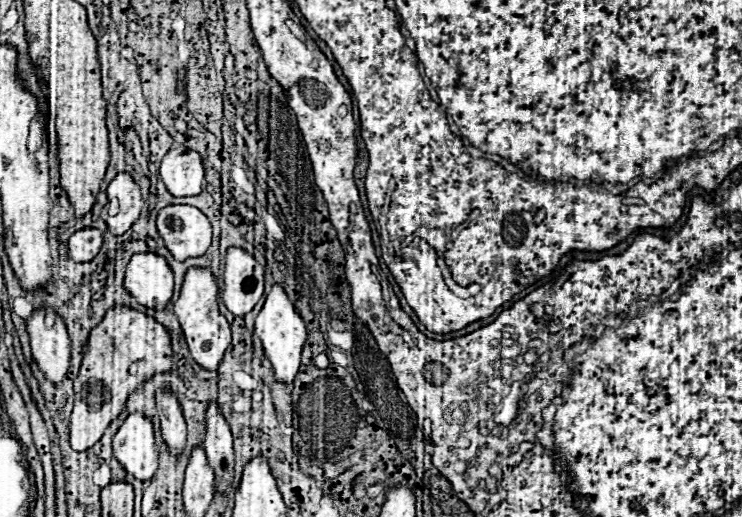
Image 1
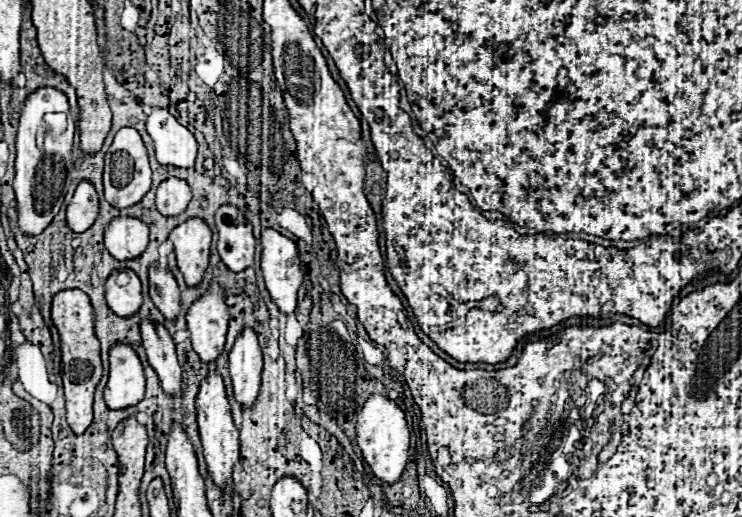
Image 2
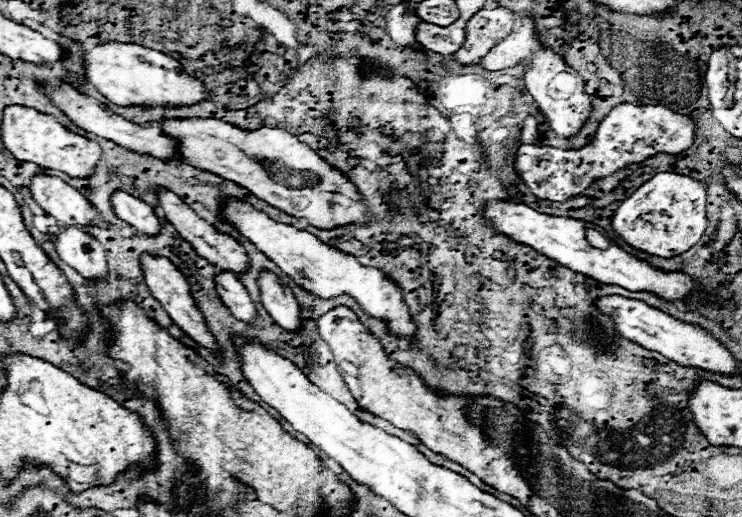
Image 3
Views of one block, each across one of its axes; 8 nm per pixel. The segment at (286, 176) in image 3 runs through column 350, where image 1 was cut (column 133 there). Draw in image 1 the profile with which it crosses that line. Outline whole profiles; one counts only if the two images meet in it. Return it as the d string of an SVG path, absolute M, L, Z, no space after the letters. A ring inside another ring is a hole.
M118 174L108 190L108 204L104 206L100 218L108 224L108 230L114 236L124 234L140 216L140 208L142 208L142 196L140 196L140 188L132 182L130 174Z

